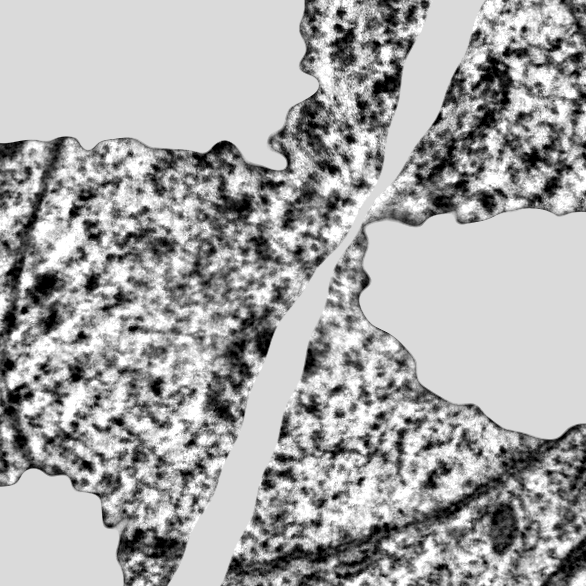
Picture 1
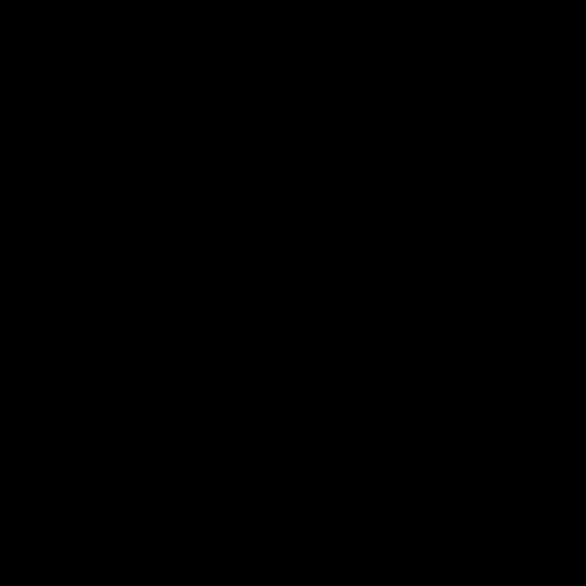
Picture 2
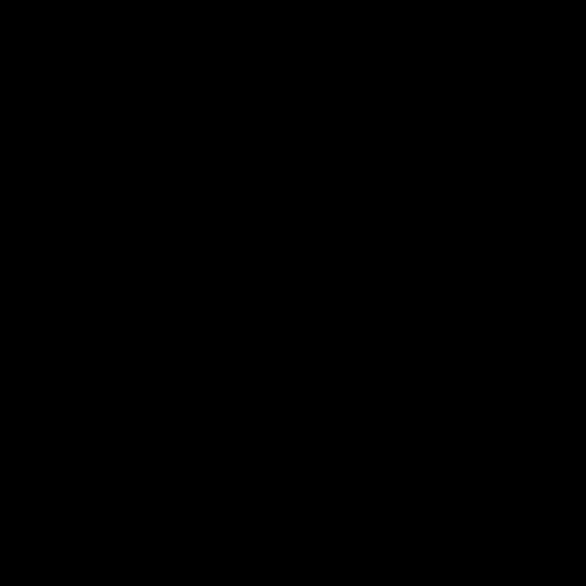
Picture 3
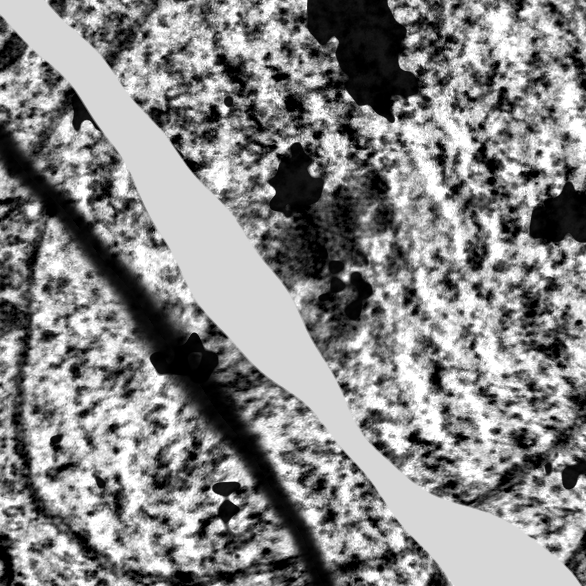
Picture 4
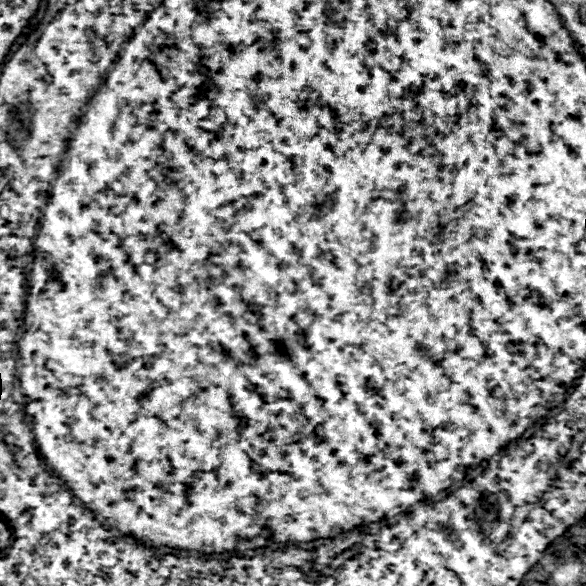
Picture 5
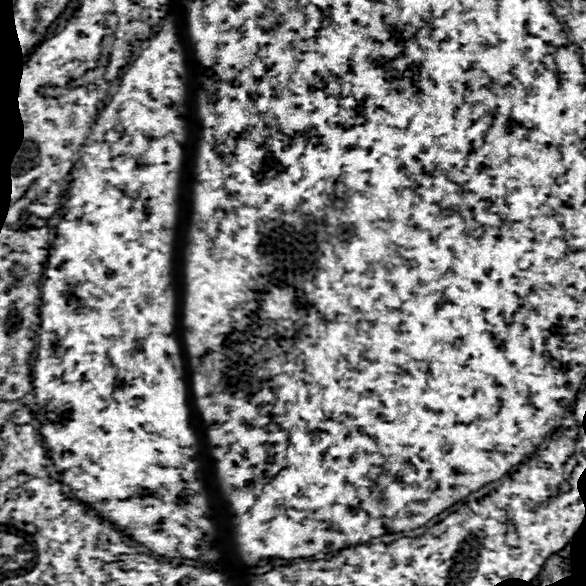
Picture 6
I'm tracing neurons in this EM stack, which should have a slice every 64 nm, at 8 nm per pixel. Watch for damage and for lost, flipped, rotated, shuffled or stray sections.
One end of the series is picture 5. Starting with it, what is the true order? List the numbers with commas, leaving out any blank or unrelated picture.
5, 1, 6, 4

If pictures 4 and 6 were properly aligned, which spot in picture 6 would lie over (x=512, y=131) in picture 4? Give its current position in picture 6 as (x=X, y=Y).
(x=491, y=142)

